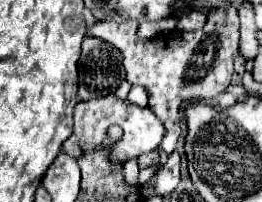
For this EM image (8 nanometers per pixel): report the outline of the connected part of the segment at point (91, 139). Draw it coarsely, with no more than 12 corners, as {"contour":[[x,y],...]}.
{"contour":[[117,99],[77,103],[65,153],[79,157],[103,143],[111,125],[123,127],[111,147],[111,167],[155,151],[161,119]]}

